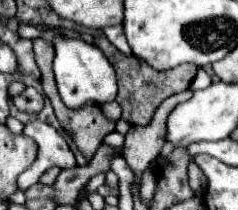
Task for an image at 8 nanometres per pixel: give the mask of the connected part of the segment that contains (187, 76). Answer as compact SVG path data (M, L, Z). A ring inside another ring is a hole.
M106 37L94 39L96 47L102 49L102 53L108 57L108 61L112 63L112 67L116 69L116 77L118 77L118 97L116 101L122 107L122 117L130 123L130 125L148 125L152 119L152 113L156 111L156 107L170 95L180 93L184 89L190 87L192 79L198 73L196 65L178 65L174 69L168 71L154 71L148 63L142 63L138 57L124 57Z

